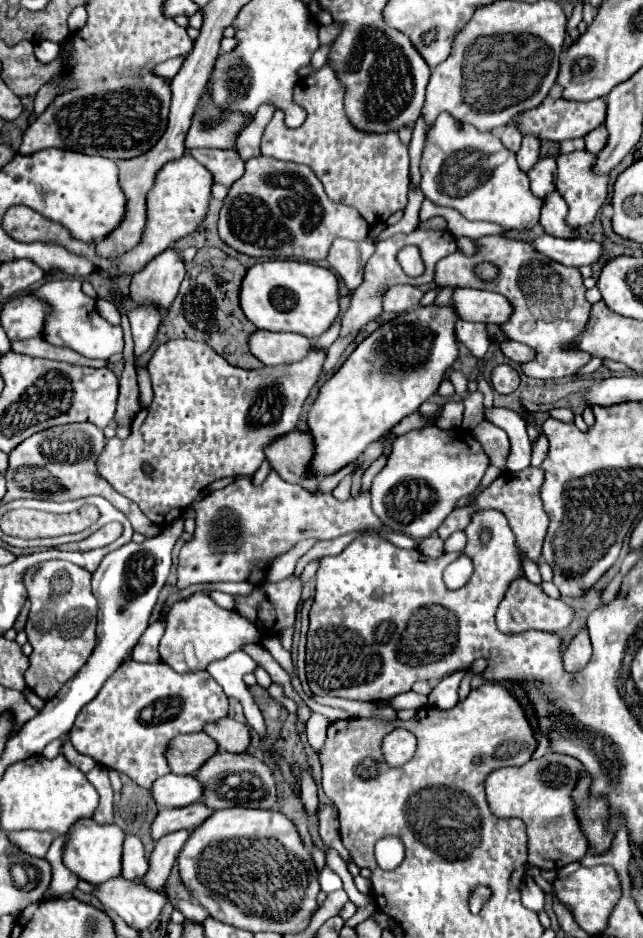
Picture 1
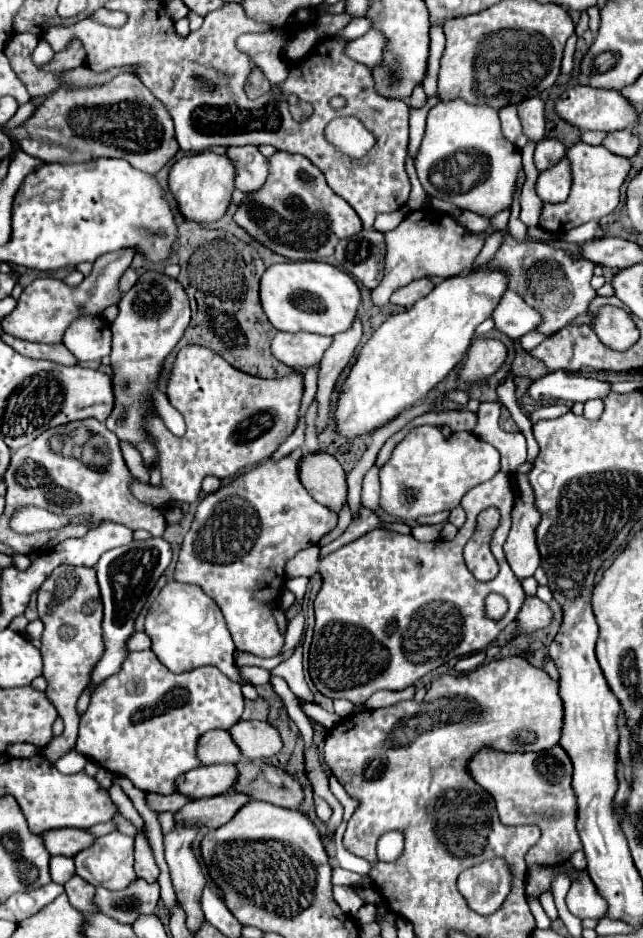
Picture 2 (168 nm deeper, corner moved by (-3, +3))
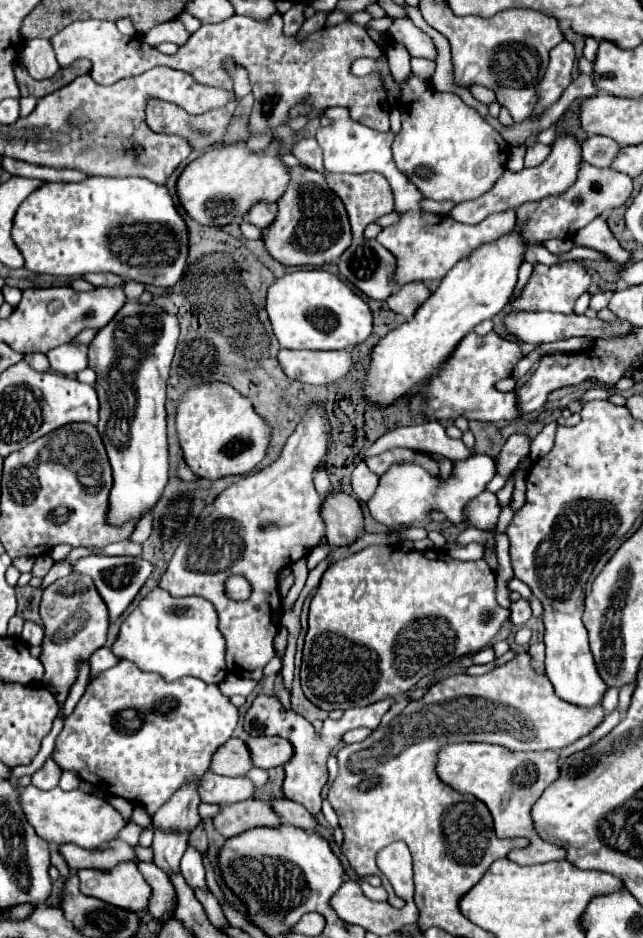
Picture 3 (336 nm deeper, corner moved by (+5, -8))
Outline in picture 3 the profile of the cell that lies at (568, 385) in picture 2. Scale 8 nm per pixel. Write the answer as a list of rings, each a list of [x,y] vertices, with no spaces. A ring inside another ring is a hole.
[[[473,331],[461,341],[455,357],[447,363],[447,369],[431,381],[431,385],[423,385],[423,395],[415,395],[411,401],[411,411],[419,413],[421,409],[427,417],[433,419],[455,419],[467,417],[477,421],[513,421],[521,417],[519,399],[515,392],[502,393],[493,385],[512,375],[513,367],[522,359],[523,355],[515,341],[501,339],[495,333],[487,333],[483,337],[475,335]]]

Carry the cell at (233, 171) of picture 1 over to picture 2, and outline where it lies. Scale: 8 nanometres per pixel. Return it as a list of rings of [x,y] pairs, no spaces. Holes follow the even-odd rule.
[[[257,146],[227,148],[227,156],[237,166],[235,188],[239,188],[243,194],[253,194],[255,190],[263,188],[263,182],[267,180],[267,158]]]

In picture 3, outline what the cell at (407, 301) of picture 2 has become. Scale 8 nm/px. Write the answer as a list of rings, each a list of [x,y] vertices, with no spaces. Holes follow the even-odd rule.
[[[411,283],[399,287],[391,297],[387,297],[387,305],[393,313],[403,315],[405,319],[411,319],[415,315],[415,309],[431,295],[431,291],[423,283]]]

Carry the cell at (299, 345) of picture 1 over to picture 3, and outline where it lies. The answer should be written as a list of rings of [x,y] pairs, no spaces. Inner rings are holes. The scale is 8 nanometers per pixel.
[[[281,349],[277,361],[285,377],[311,385],[329,385],[339,381],[353,365],[349,351],[291,351]]]

